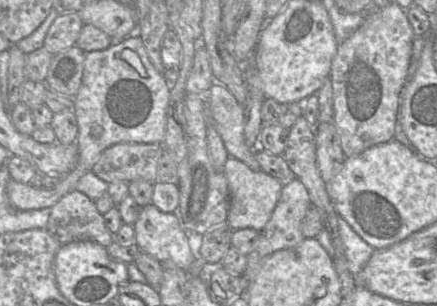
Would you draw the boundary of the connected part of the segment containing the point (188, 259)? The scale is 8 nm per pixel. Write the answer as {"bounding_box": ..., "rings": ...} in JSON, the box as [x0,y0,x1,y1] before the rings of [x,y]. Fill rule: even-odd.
{"bounding_box":[133,204,195,271],"rings":[[[153,204],[141,208],[133,224],[135,244],[159,262],[171,261],[188,271],[195,261],[186,232],[174,213],[164,213]]]}

